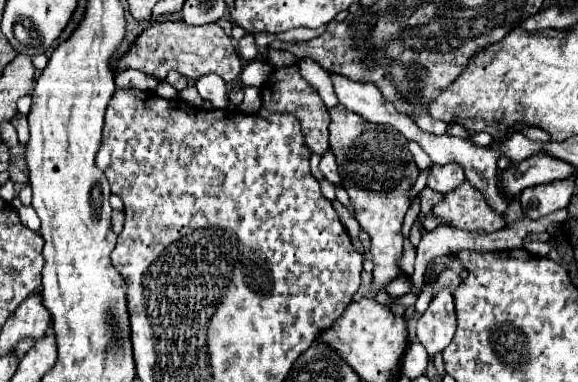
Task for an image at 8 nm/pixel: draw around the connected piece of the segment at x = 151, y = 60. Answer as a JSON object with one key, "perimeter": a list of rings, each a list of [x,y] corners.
{"perimeter":[[[164,20],[150,24],[120,60],[112,60],[114,74],[128,68],[140,70],[158,82],[162,82],[170,70],[176,70],[182,76],[194,80],[206,74],[218,74],[226,82],[232,82],[242,70],[242,60],[236,48],[231,44],[229,46],[228,36],[218,24],[190,26],[184,20]]]}

